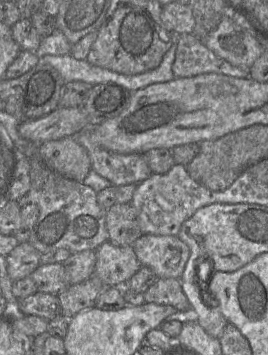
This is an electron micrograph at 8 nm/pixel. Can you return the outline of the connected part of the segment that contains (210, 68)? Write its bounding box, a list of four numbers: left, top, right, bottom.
[172,33,250,78]

